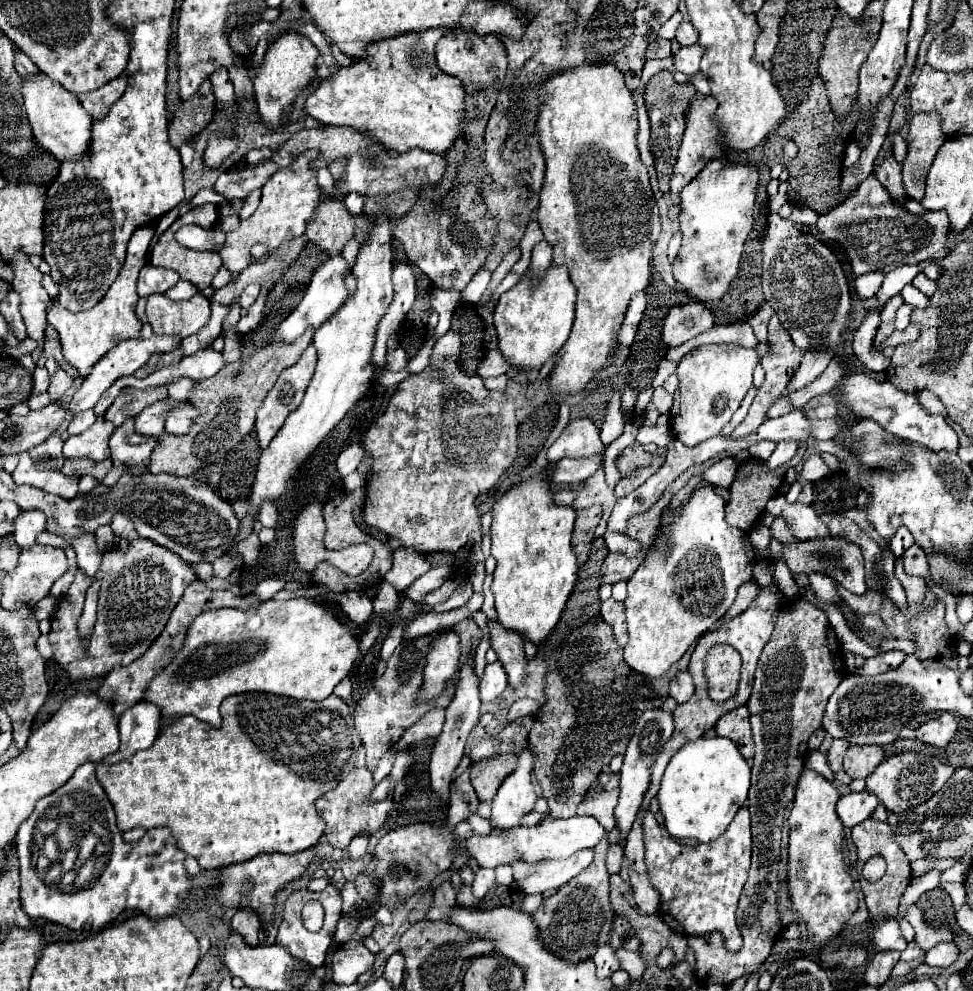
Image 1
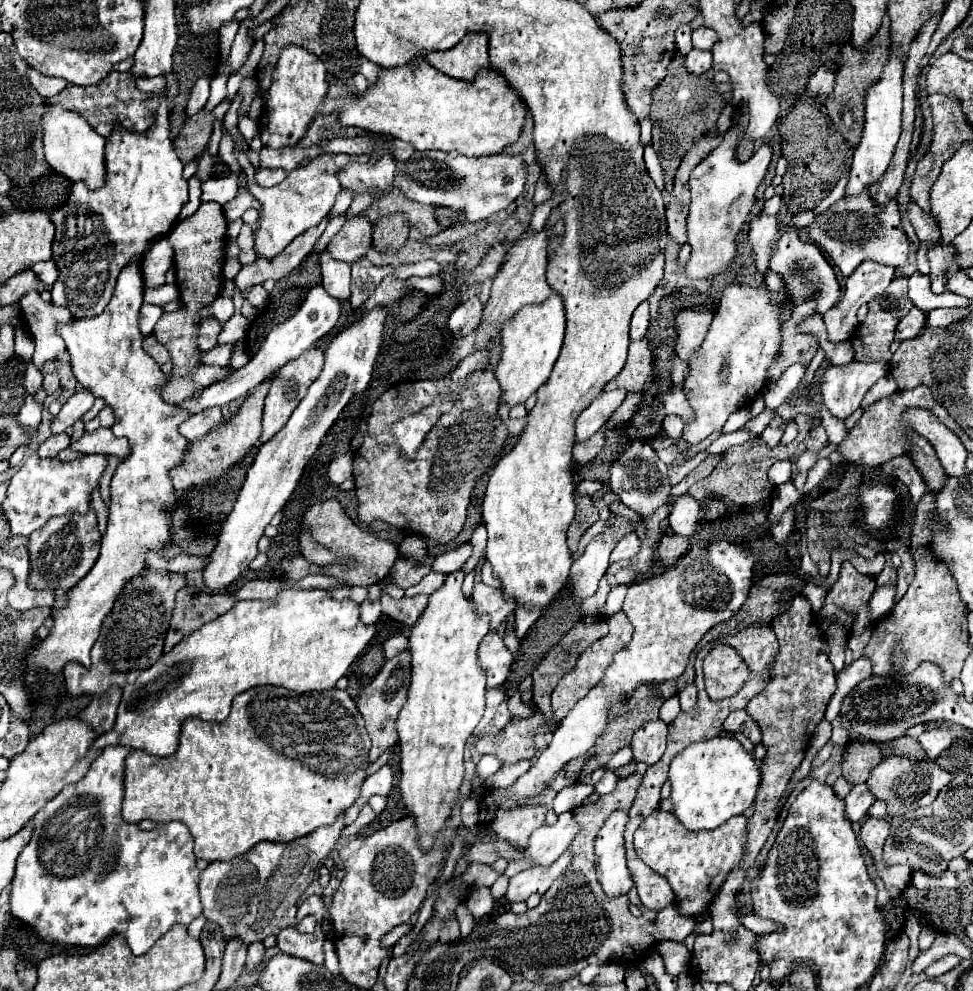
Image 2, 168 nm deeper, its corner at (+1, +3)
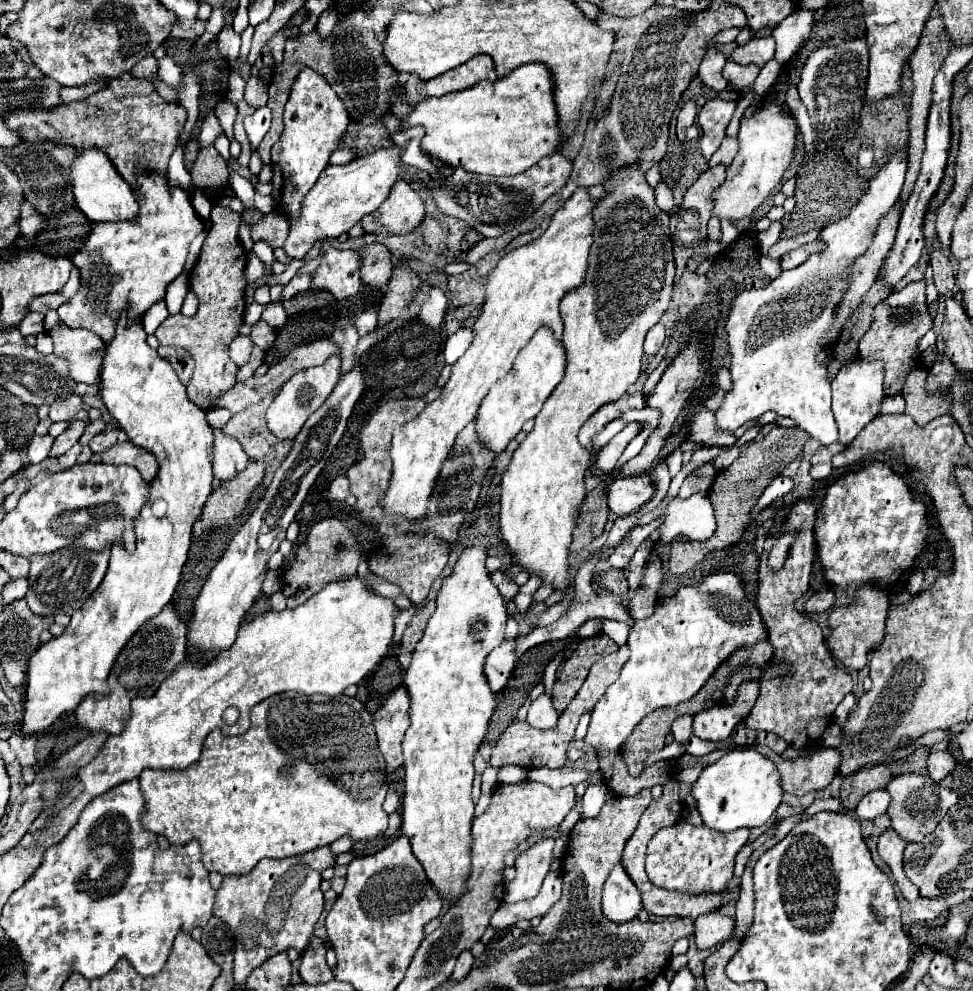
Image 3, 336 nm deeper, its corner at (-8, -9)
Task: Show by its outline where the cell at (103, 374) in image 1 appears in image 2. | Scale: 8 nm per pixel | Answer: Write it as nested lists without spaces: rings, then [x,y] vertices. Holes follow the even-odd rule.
[[[88,390],[76,392],[74,396],[68,398],[68,402],[62,406],[62,410],[58,412],[58,416],[52,420],[52,434],[60,434],[64,432],[68,426],[72,426],[84,412],[88,412],[94,404],[94,394]]]

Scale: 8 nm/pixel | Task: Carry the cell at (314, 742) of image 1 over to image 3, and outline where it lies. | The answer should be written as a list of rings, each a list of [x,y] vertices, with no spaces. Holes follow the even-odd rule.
[[[283,692],[277,696],[271,696],[251,710],[251,726],[245,734],[227,738],[217,730],[211,730],[203,742],[201,758],[191,764],[185,770],[143,770],[139,776],[141,782],[141,794],[145,798],[145,812],[141,814],[143,818],[143,828],[151,830],[153,834],[165,836],[171,844],[185,844],[189,840],[199,840],[201,852],[203,852],[203,864],[209,872],[219,872],[223,876],[227,874],[247,874],[261,858],[287,858],[287,856],[297,856],[305,854],[309,850],[315,850],[317,846],[331,844],[341,836],[351,836],[353,840],[371,840],[377,838],[385,832],[387,828],[387,814],[383,812],[383,800],[387,794],[387,782],[385,782],[385,760],[383,754],[377,748],[377,738],[375,738],[375,728],[373,728],[373,716],[365,710],[365,706],[357,698],[349,696],[305,696],[297,692]]]

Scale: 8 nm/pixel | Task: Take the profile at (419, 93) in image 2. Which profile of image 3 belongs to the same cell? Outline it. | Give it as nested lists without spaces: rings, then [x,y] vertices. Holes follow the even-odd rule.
[[[525,64],[495,82],[481,80],[479,84],[475,84],[475,88],[451,92],[441,98],[427,98],[419,102],[413,108],[413,112],[401,120],[401,128],[423,126],[425,136],[421,140],[421,150],[433,158],[443,160],[453,168],[463,168],[467,172],[489,174],[489,176],[513,176],[535,166],[543,156],[557,152],[561,144],[551,90],[553,90],[553,82],[545,66]]]

